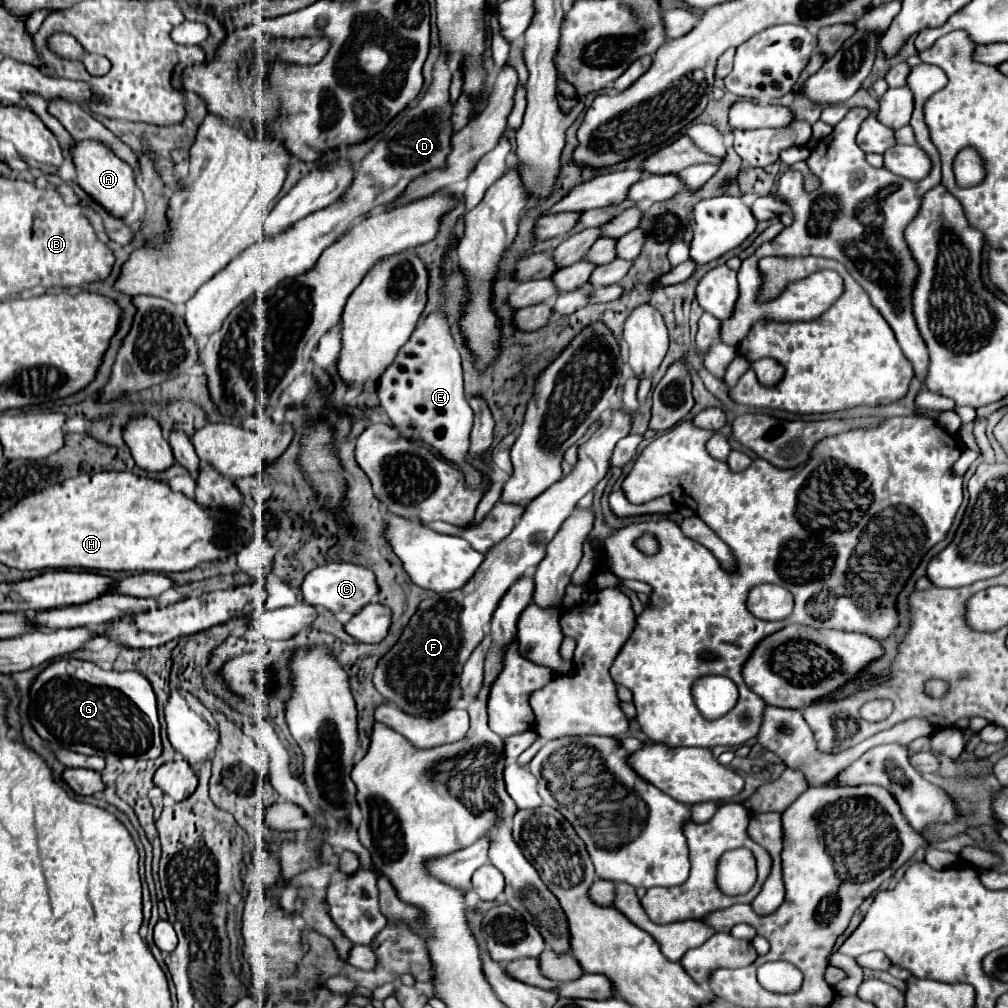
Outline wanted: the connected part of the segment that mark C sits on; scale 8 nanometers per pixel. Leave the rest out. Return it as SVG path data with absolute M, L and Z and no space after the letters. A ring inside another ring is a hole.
M327 563L327 565L321 565L307 573L307 577L303 579L301 591L303 591L303 601L307 605L313 605L317 609L327 609L331 613L347 611L347 613L355 615L377 595L377 583L375 583L373 573L369 573L369 569L365 569L361 565Z

